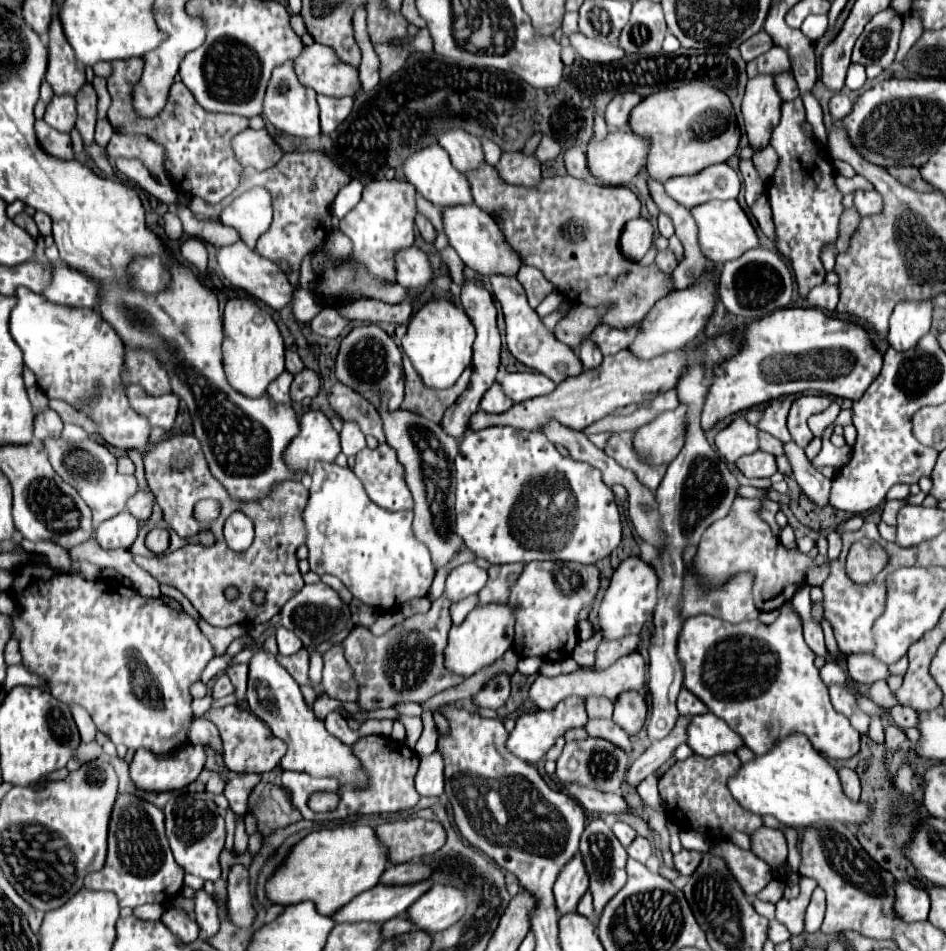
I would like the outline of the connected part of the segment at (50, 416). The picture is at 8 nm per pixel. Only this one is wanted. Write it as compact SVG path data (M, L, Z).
M53 409L35 413L35 423L33 423L35 441L41 441L45 437L59 437L61 429L63 429L63 421Z

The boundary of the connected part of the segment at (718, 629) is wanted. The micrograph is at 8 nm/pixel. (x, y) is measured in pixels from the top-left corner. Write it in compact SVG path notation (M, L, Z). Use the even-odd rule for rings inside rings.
M789 603L779 609L779 617L771 625L765 625L761 621L743 621L733 625L711 615L693 615L685 619L685 627L677 643L677 655L681 655L681 663L685 667L685 687L697 695L711 713L715 713L737 735L741 735L743 743L753 753L765 751L773 739L793 731L807 735L813 747L831 759L849 759L859 751L859 731L853 729L845 715L839 715L833 709L827 685L821 681L819 669L813 663L815 653L803 641L801 619L795 611L789 609Z

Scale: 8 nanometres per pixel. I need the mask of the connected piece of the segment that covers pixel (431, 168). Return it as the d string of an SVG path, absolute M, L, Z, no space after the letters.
M431 143L429 147L409 155L403 161L403 173L405 173L405 181L411 183L417 189L417 193L421 193L425 199L429 199L439 209L449 207L449 205L473 203L473 197L471 197L469 183L467 183L465 175L453 167L449 155L437 143Z

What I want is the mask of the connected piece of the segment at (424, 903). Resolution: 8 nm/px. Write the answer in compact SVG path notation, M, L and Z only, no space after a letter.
M433 885L433 891L427 891L413 909L407 911L413 923L427 931L439 933L463 919L467 911L467 895L463 889L453 885Z

